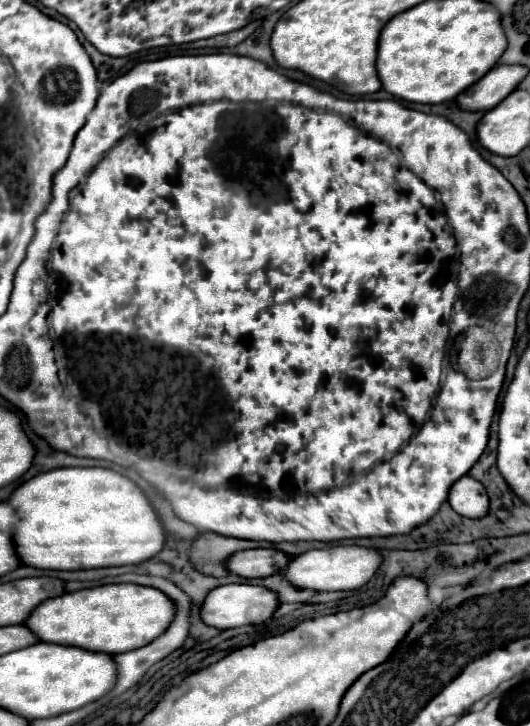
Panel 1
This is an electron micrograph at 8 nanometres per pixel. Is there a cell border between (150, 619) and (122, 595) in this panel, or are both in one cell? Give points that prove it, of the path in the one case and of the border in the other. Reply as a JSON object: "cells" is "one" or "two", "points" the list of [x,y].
{"cells":"one","points":[[148,615]]}

